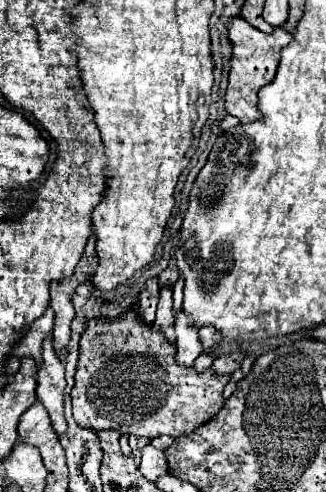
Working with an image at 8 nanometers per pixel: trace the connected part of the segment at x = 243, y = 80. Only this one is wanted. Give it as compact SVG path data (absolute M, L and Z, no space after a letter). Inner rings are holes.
M236 16L230 22L228 38L232 42L232 60L230 60L230 80L226 90L226 110L228 114L240 118L242 124L248 124L262 118L262 112L258 110L258 90L274 78L280 62L280 50L290 44L292 34L288 34L284 28L274 28L274 34L264 34L258 28L250 26L244 18Z

